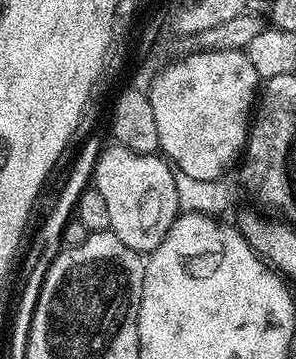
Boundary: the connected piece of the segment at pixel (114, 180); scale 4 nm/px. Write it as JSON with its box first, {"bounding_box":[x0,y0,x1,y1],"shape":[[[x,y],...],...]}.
{"bounding_box":[93,144,181,252],"shape":[[[118,144],[108,145],[96,160],[93,189],[105,199],[111,233],[140,252],[155,250],[181,213],[174,169],[158,153],[138,154]]]}

